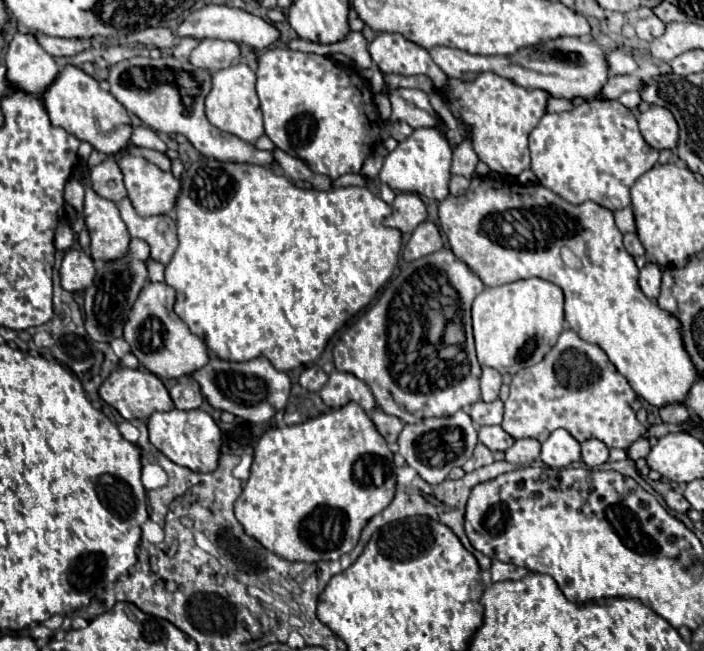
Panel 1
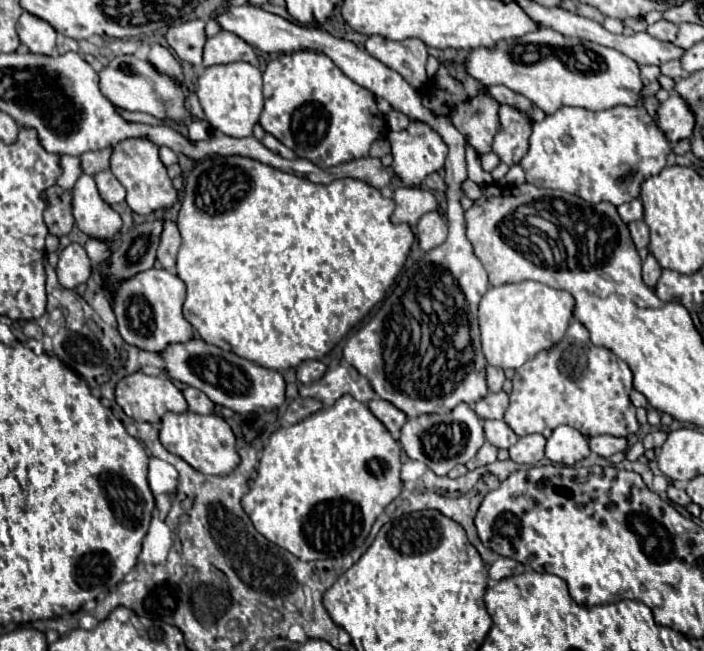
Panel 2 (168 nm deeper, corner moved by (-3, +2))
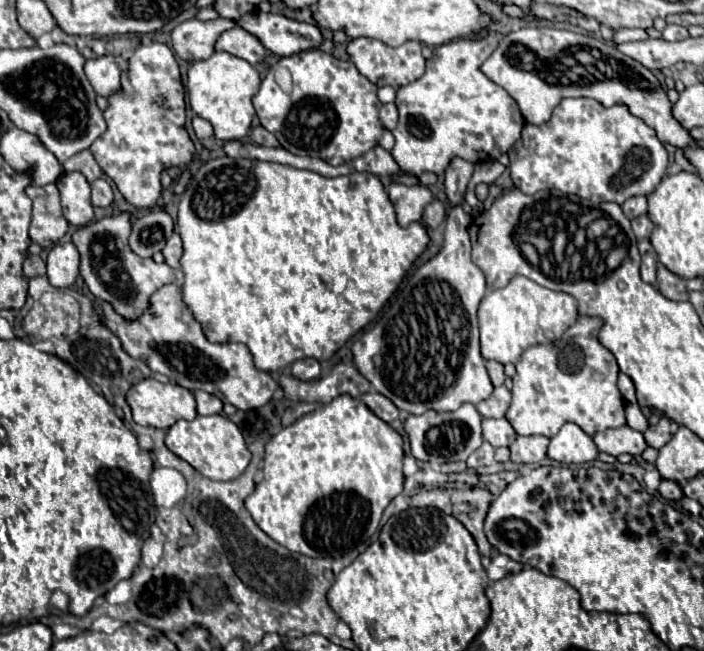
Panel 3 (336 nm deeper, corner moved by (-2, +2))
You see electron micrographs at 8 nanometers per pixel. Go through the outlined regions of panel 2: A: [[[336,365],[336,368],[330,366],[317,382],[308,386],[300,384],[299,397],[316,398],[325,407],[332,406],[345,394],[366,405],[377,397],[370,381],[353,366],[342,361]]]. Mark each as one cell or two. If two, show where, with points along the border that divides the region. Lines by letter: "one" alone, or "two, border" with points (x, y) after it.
A: one

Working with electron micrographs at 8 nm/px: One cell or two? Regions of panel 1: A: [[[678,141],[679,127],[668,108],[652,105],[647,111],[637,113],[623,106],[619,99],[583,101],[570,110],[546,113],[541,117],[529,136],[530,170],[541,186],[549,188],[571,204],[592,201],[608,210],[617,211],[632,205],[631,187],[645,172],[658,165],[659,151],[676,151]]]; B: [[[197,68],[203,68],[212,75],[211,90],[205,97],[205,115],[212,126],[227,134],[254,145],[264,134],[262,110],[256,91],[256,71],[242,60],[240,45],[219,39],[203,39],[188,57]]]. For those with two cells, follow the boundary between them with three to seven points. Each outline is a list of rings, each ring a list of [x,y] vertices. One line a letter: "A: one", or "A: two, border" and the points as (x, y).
A: two, border (637, 113), (637, 127), (640, 134), (650, 145), (659, 150)
B: two, border (241, 60), (226, 67), (211, 74)

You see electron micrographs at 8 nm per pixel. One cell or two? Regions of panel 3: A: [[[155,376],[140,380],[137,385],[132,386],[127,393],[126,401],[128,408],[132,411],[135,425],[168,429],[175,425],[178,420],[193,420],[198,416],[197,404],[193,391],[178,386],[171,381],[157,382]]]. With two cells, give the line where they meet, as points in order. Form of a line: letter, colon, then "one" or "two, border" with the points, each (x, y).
A: one

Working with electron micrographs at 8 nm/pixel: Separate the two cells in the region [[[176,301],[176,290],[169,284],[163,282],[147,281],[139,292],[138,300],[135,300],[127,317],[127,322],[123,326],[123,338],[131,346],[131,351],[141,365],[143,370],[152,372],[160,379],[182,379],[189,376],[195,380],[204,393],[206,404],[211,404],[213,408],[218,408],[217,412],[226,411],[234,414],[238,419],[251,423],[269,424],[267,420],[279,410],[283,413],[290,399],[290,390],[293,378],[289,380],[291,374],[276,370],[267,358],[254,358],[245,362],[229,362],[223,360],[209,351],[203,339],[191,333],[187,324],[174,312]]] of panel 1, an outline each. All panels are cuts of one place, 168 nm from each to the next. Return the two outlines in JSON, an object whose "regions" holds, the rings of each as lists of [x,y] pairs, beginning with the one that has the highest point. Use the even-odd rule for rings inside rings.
{"regions":[[[[147,281],[139,292],[123,326],[123,338],[143,370],[152,372],[160,379],[182,379],[209,361],[211,353],[203,339],[191,333],[187,324],[174,312],[176,290],[163,282]]],[[[215,355],[202,368],[195,369],[189,377],[199,384],[206,404],[226,411],[238,419],[251,423],[269,424],[267,420],[279,410],[283,413],[290,399],[293,378],[291,374],[276,370],[267,358],[254,358],[245,362],[229,362]]]]}

